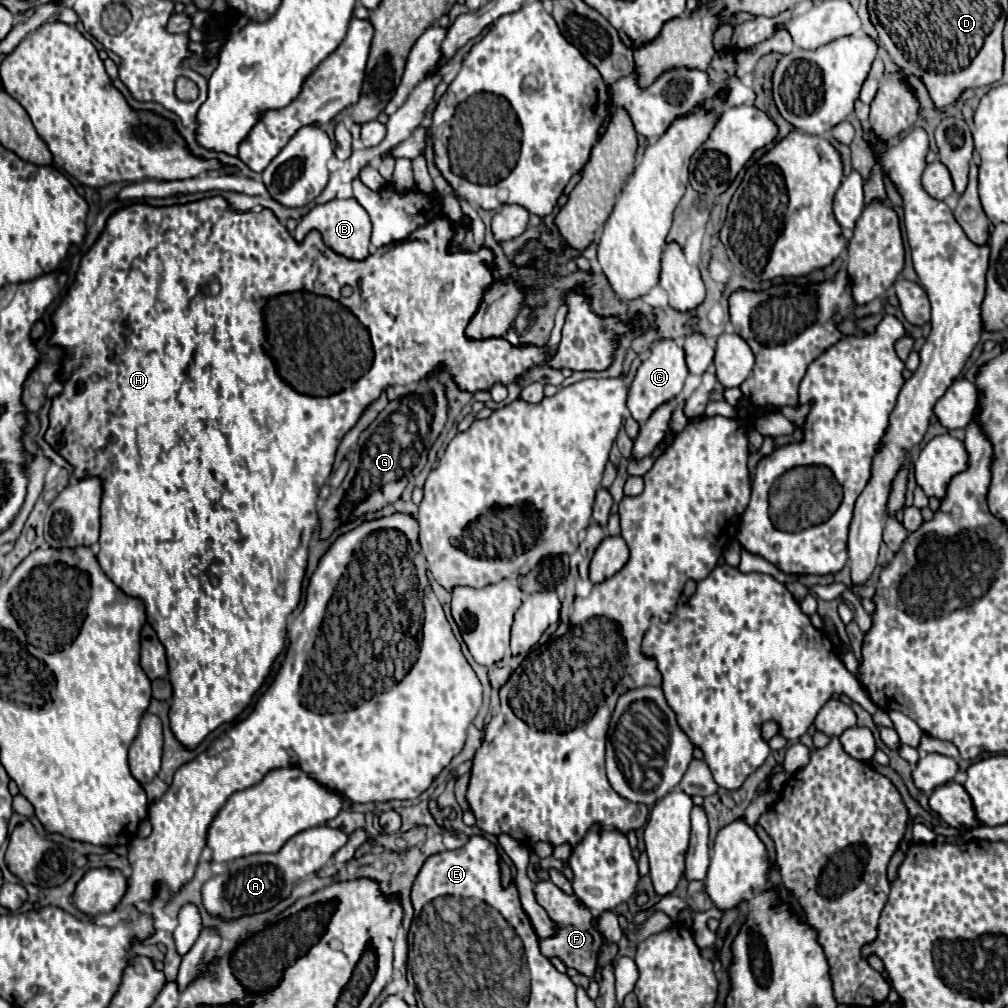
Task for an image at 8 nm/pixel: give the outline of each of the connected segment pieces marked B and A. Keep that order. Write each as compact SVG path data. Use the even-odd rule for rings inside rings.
M332 199L324 205L316 205L308 211L308 215L302 217L294 231L294 239L302 241L312 229L318 229L324 237L324 243L338 255L344 255L348 259L366 259L368 257L368 245L370 245L370 217L366 209L354 199Z
M320 825L300 831L278 853L256 853L234 859L202 885L202 905L212 917L220 917L222 921L264 913L282 899L290 897L296 881L322 869L346 841L348 837L344 831Z

